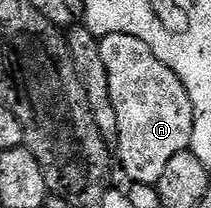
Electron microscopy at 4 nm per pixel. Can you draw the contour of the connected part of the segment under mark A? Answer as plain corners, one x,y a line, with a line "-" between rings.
121,33
105,35
99,39
101,58
108,74
109,94
117,113
117,163
123,166
131,183
158,184
165,165
177,157
177,153
191,146
195,118
193,105
185,85
137,37

